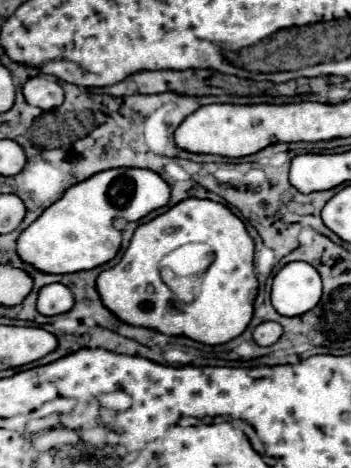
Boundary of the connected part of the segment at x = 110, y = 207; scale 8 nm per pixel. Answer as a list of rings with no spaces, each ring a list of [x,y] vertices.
[[[112,168],[112,170],[98,172],[96,176],[68,188],[68,192],[64,192],[64,196],[60,200],[56,200],[52,206],[48,206],[26,230],[22,230],[22,234],[18,236],[16,252],[26,264],[32,264],[36,270],[46,272],[46,274],[70,274],[70,272],[80,272],[80,270],[90,270],[90,268],[102,266],[118,254],[120,242],[122,242],[122,232],[114,228],[112,220],[116,216],[126,218],[128,222],[140,220],[146,214],[150,214],[152,210],[166,206],[168,198],[170,198],[168,184],[152,170]]]

